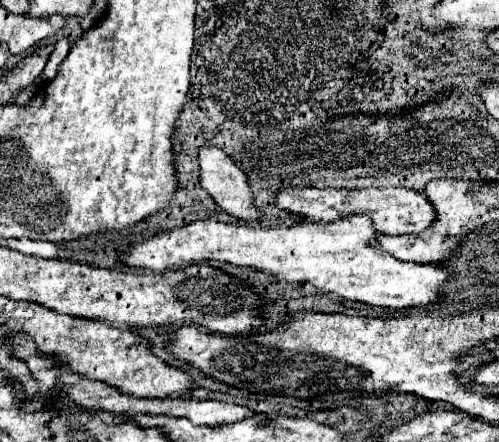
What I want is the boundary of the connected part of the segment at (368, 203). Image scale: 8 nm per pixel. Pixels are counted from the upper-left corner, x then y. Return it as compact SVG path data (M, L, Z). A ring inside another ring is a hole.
M380 187L380 189L278 189L276 205L284 211L304 215L316 221L334 221L344 215L366 215L372 219L374 227L384 235L410 235L420 233L428 225L434 223L434 209L422 197L422 193L406 189L406 187Z

